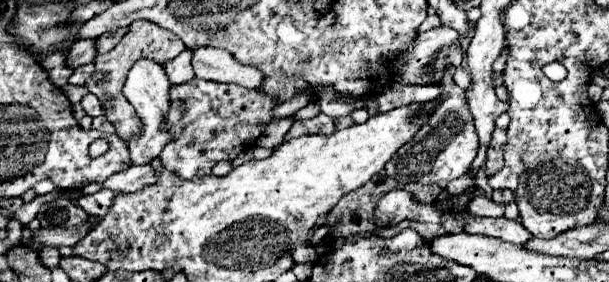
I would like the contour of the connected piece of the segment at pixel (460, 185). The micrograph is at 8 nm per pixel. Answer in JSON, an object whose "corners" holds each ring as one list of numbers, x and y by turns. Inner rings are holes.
{"corners":[[465,174,465,176,461,176,461,178,457,178,457,180,453,180,453,182,449,182,449,186,445,188,451,196,459,196,461,192,465,192,467,188,473,188,475,186,475,182,473,182,473,178,469,178,469,174]]}

